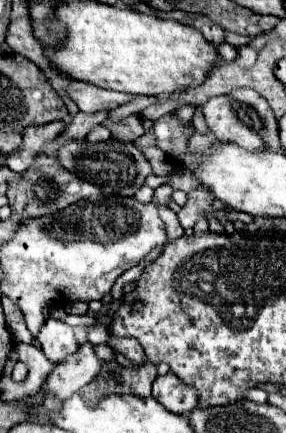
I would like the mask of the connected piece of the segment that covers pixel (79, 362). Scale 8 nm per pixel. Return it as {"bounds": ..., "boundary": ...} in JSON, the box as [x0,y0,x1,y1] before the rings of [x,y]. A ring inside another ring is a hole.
{"bounds":[44,344,102,400],"boundary":[[[82,344],[76,352],[76,356],[70,356],[68,360],[54,366],[54,370],[48,376],[48,384],[44,386],[44,392],[56,394],[60,400],[70,398],[76,390],[90,384],[102,368],[102,360],[96,356],[92,344]]]}

